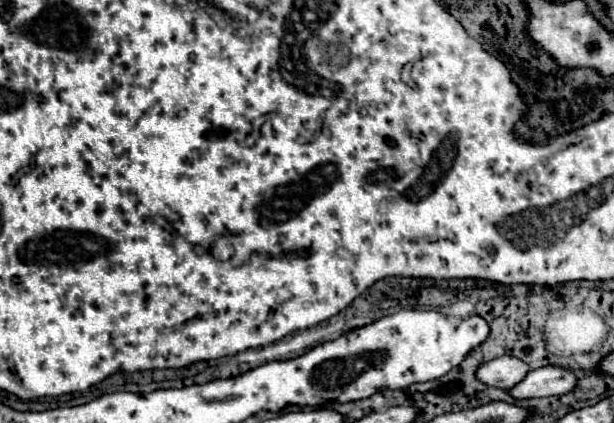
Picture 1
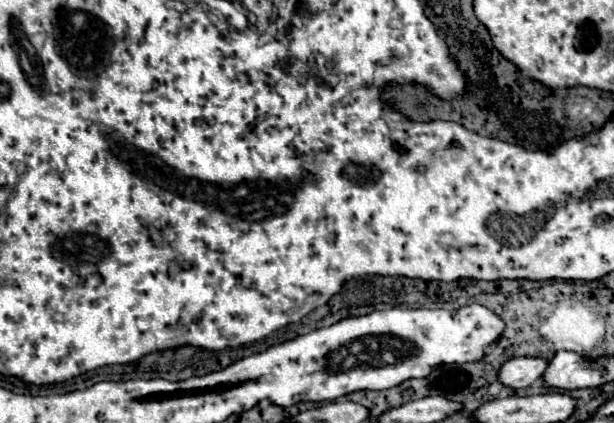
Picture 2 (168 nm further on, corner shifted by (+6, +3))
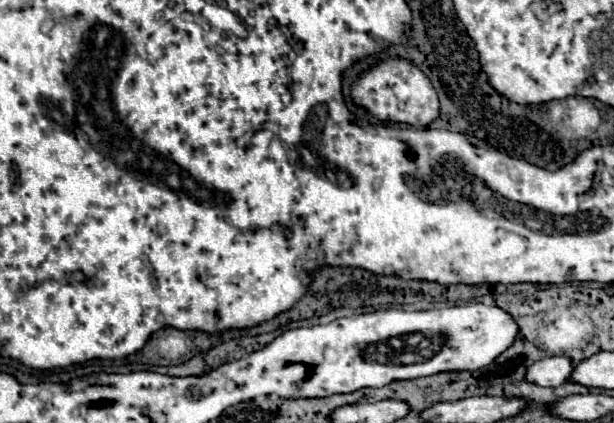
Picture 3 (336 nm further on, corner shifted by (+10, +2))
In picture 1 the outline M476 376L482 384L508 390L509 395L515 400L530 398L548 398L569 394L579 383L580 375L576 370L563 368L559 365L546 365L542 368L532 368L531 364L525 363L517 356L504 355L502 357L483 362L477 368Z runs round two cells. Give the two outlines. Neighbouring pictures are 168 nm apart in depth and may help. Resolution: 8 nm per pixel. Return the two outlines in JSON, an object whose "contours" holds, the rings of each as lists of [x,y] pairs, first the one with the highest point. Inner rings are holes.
{"contours":[[[[504,355],[480,364],[476,376],[482,384],[509,390],[523,381],[531,369],[532,365],[519,357]]],[[[551,364],[532,368],[523,381],[519,381],[518,385],[508,391],[515,400],[560,396],[573,391],[579,378],[576,370]]]]}

